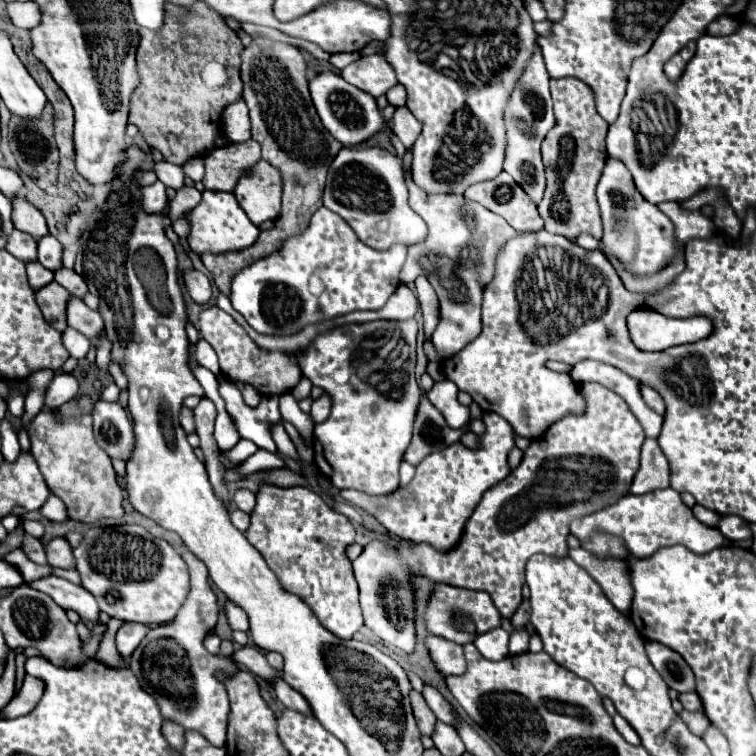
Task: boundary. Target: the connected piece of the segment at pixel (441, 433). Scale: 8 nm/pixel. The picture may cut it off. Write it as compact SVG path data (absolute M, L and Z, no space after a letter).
M422 394L422 400L416 410L416 420L414 420L414 432L412 432L412 442L404 454L404 460L410 464L420 464L420 460L432 452L444 450L450 444L458 442L460 436L468 432L468 426L454 430L446 424L444 416L430 404L426 394Z

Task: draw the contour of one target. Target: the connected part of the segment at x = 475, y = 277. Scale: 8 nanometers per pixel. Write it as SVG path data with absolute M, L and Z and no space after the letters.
M404 164L402 170L410 194L408 204L428 224L426 240L416 246L408 246L408 258L402 266L402 274L426 276L428 282L434 286L440 302L442 320L432 336L432 344L436 348L438 360L446 360L460 352L482 332L482 322L478 320L482 290L494 276L496 252L504 246L504 240L516 236L516 230L500 220L496 214L492 214L488 208L480 206L478 202L466 200L460 194L424 192L408 176Z

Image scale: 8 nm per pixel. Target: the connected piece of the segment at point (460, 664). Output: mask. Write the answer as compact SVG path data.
M426 636L424 640L428 654L442 676L460 676L466 670L464 650L460 644L440 640L438 636Z

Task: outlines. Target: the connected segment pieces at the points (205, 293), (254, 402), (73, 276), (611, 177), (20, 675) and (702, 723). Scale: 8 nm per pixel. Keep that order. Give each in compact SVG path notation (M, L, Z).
M194 268L184 270L184 286L186 286L186 292L190 294L190 298L194 302L198 302L198 304L206 304L210 300L210 296L212 296L210 280L202 272L198 272Z
M236 384L236 388L240 388L240 392L242 392L242 396L244 396L244 402L246 402L248 406L252 406L252 408L258 406L260 396L258 396L258 392L256 392L252 386L248 386L248 384Z
M68 268L54 270L54 282L64 286L72 296L78 296L78 298L82 298L84 292L88 292L84 280L74 270L68 270Z
M608 158L604 174L596 188L596 198L602 212L604 222L604 238L602 238L602 252L614 254L628 270L638 274L652 274L664 268L674 252L674 226L670 218L658 210L658 206L648 204L636 190L632 182L632 174L622 164L622 160Z
M18 652L18 654L15 657L15 663L16 663L16 682L15 682L15 689L18 691L23 683L24 676L26 674L25 672L25 662L27 658L22 654L22 652Z
M682 710L678 714L680 718L687 724L689 730L697 736L703 736L707 728L710 726L710 721L706 718L703 710L698 710L696 712L689 712L688 710Z

